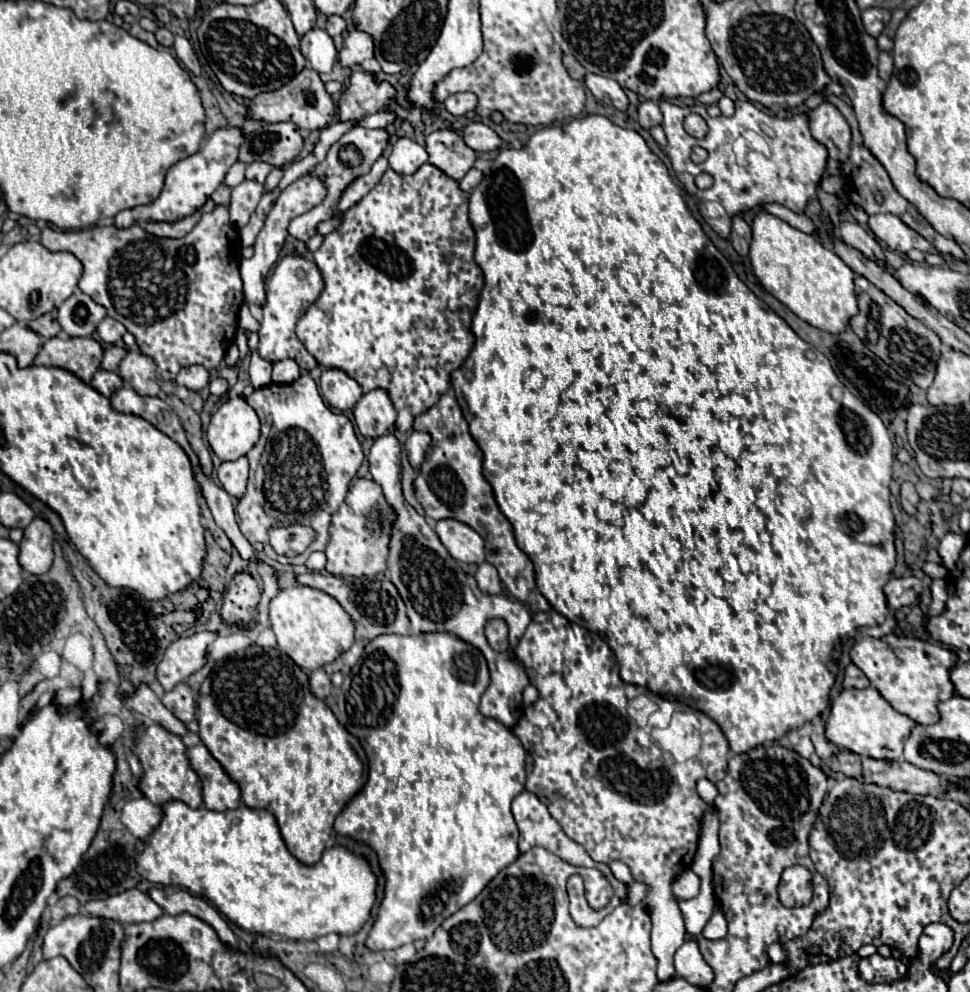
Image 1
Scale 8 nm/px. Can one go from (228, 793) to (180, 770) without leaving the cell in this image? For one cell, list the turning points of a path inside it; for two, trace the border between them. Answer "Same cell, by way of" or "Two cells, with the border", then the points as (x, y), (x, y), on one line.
Two cells, with the border (187, 749), (185, 750), (185, 752), (190, 767), (198, 774), (198, 777), (200, 778), (202, 784), (203, 804)

